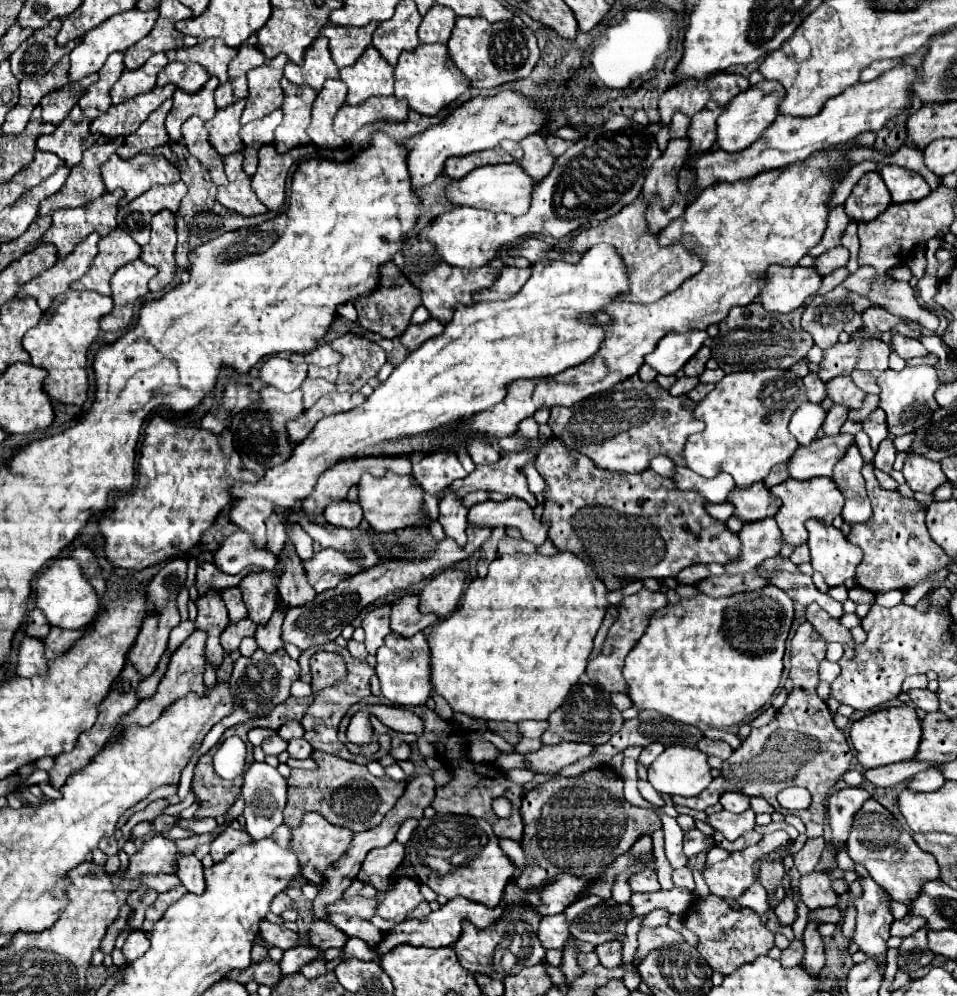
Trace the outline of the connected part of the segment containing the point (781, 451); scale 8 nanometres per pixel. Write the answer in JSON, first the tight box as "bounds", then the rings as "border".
{"bounds":[682,369,804,489],"border":[[[764,369],[724,375],[696,405],[694,415],[706,423],[706,429],[688,437],[682,451],[686,467],[702,477],[716,477],[726,471],[738,489],[762,481],[774,465],[788,461],[796,451],[798,443],[788,431],[788,421],[804,401],[804,383],[792,371]]]}

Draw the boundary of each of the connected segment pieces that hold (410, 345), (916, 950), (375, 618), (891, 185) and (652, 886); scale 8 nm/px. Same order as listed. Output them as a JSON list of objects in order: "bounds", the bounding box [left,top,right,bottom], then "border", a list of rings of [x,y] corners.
[{"bounds":[400,319,444,351],"border":[[[428,319],[428,321],[422,323],[422,325],[410,325],[408,331],[404,331],[404,335],[400,337],[400,341],[402,341],[402,345],[404,345],[408,351],[414,351],[414,349],[418,349],[424,341],[440,335],[442,331],[444,331],[444,325],[442,325],[440,321]]]},{"bounds":[898,929,934,969],"border":[[[920,929],[914,935],[906,937],[902,945],[898,947],[898,967],[904,969],[906,965],[916,965],[916,967],[926,967],[934,959],[934,953],[928,949],[928,939],[926,939],[928,929]]]},{"bounds":[362,605,390,655],"border":[[[380,605],[372,611],[368,611],[366,619],[362,621],[362,627],[366,631],[366,649],[370,655],[376,653],[378,647],[384,645],[384,637],[390,633],[390,605]]]},{"bounds":[880,165,930,203],"border":[[[884,165],[880,171],[888,191],[892,193],[892,203],[904,203],[904,201],[918,201],[924,199],[926,195],[930,195],[930,187],[926,183],[926,179],[912,171],[912,169],[904,169],[898,165]]]},{"bounds":[632,869,660,893],"border":[[[646,869],[642,873],[638,873],[636,877],[632,877],[632,891],[640,891],[640,893],[650,893],[650,891],[658,891],[660,883],[656,877],[654,869]]]}]

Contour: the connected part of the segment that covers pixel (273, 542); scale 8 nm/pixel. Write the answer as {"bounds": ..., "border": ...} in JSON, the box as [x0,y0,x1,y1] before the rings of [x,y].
{"bounds":[265,521,288,557],"border":[[[278,521],[276,524],[267,525],[267,542],[265,548],[268,551],[272,551],[278,557],[287,541],[288,534],[282,522]]]}

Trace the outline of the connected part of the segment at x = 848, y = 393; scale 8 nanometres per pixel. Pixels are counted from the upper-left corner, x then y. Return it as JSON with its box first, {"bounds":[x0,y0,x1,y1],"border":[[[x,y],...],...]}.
{"bounds":[826,375,866,411],"border":[[[848,375],[828,381],[826,387],[828,387],[828,399],[832,399],[832,403],[836,403],[836,405],[848,407],[850,411],[858,409],[862,405],[862,399],[866,397],[866,393],[862,389],[858,389]]]}

